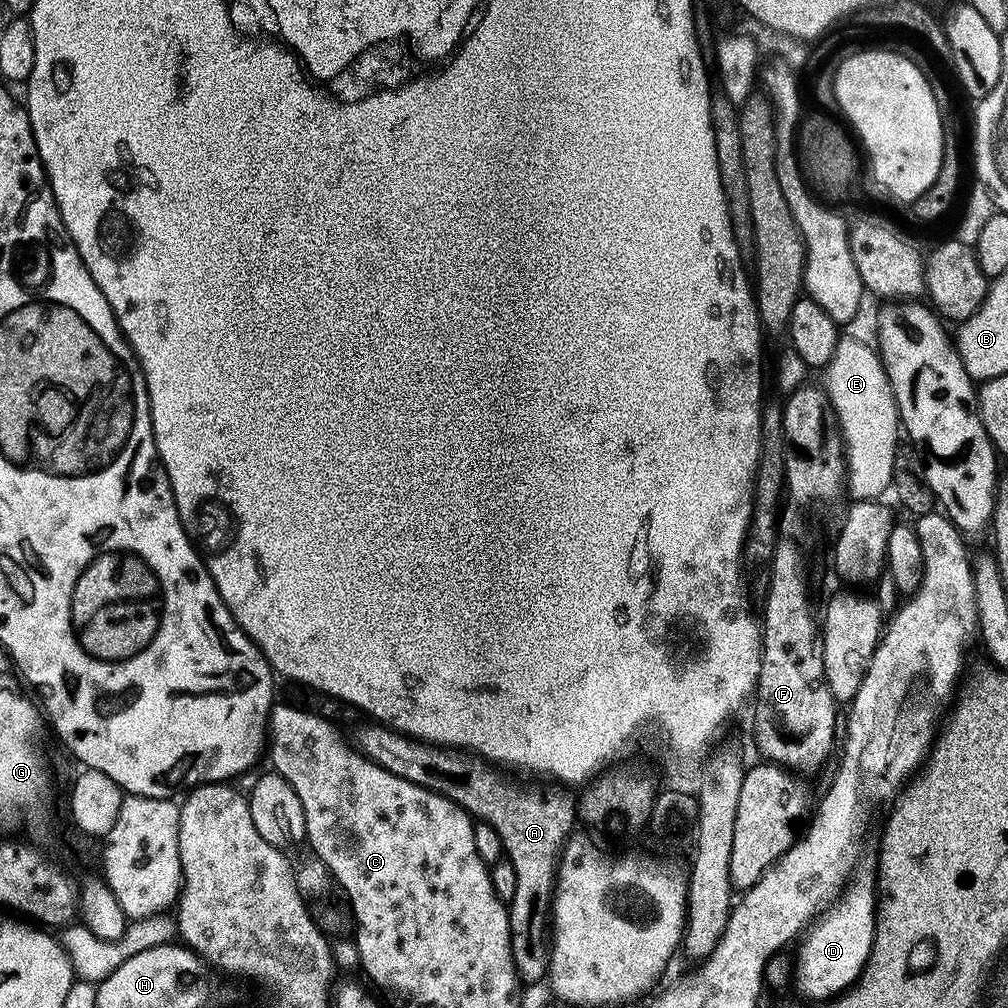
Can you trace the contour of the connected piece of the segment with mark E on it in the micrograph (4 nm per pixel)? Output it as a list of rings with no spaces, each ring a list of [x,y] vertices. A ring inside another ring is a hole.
[[[841,335],[834,346],[834,354],[822,369],[824,375],[822,391],[826,397],[827,407],[831,415],[832,412],[836,415],[836,424],[840,427],[838,436],[842,441],[842,455],[846,465],[846,492],[852,495],[850,497],[853,501],[879,501],[883,497],[883,492],[889,491],[894,454],[898,447],[896,432],[898,436],[900,416],[896,412],[896,399],[879,355],[874,351],[873,345],[868,344],[863,344],[856,336]]]

